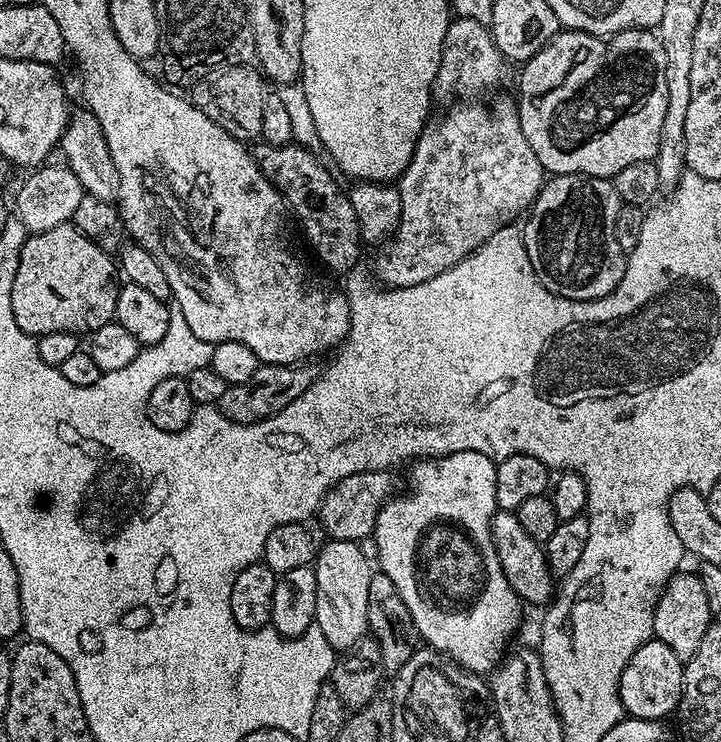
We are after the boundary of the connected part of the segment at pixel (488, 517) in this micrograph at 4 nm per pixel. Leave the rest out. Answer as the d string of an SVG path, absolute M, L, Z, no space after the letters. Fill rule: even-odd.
M455 452L449 456L437 456L435 458L420 458L411 465L412 468L412 492L405 496L389 499L381 508L376 519L376 552L380 555L378 560L379 571L384 572L387 578L394 582L394 587L401 595L402 602L410 612L410 618L416 627L416 634L427 647L433 648L435 652L441 652L447 656L454 664L459 664L461 669L468 674L480 674L476 672L491 673L496 665L504 659L506 649L509 647L508 639L516 632L516 627L520 624L520 608L522 601L520 595L510 586L506 574L500 565L500 559L496 553L496 547L492 541L492 518L494 515L494 461L486 454L477 452ZM440 524L468 524L468 536L460 528L443 528Z

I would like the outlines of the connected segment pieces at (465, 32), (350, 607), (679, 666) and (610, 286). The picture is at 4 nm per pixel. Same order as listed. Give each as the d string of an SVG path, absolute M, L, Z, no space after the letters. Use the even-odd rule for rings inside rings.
M456 16L449 23L446 38L442 42L440 69L436 75L435 91L444 96L460 95L472 98L476 88L492 88L500 80L506 61L500 55L494 42L489 25L476 22L471 18ZM468 95L468 96L464 96Z
M355 540L327 541L328 545L317 551L314 567L318 578L316 619L314 626L337 653L343 654L356 647L369 633L367 610L369 609L369 585L374 564L368 561L361 545Z
M655 638L647 640L626 662L626 670L620 675L620 698L624 702L624 711L629 717L638 720L663 721L677 711L680 699L684 697L685 661L670 650L662 641Z
M553 175L545 183L527 213L528 221L522 224L526 254L538 278L551 292L567 300L597 300L610 295L624 277L625 257L614 238L614 222L618 222L621 200L611 179L603 176Z

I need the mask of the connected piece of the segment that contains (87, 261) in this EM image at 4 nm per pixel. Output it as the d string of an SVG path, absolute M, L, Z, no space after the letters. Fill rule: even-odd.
M69 222L54 226L54 230L33 232L20 251L10 294L14 322L37 338L55 332L90 334L115 321L121 290L116 276L118 280L117 261L82 235L75 224Z

